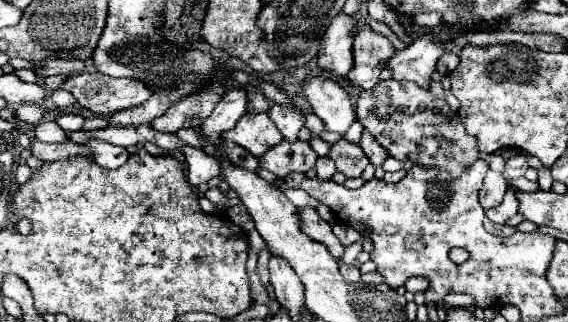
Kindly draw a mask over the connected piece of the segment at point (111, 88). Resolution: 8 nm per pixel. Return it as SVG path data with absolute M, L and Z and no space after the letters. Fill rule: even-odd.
M83 72L79 76L71 76L63 88L69 90L81 106L101 116L143 104L153 94L153 90L141 80L111 78L101 72Z

